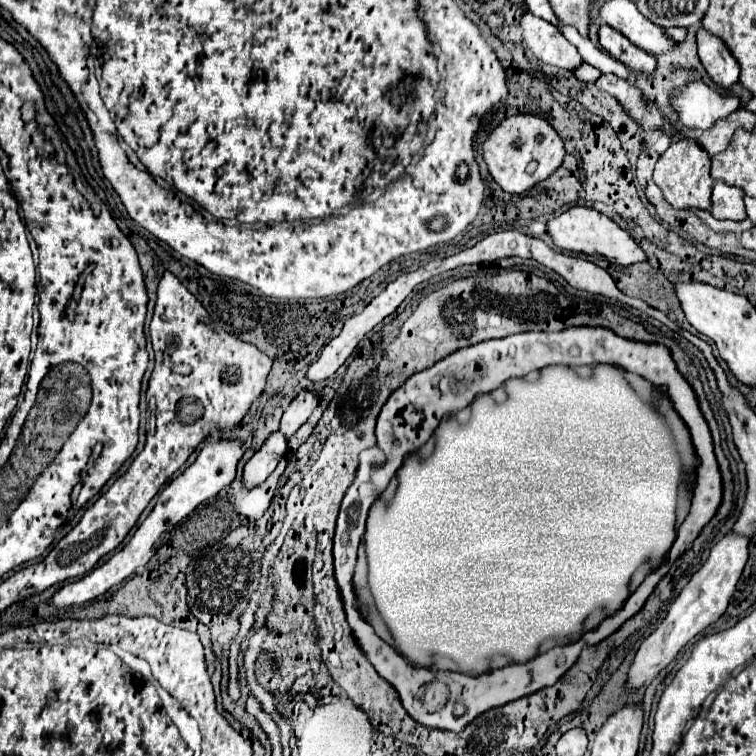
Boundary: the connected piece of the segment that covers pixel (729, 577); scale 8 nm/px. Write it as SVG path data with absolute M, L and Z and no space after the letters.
M729 531L719 543L711 547L707 561L681 589L681 593L669 607L669 613L663 619L663 623L641 643L635 655L635 661L629 669L627 689L645 687L661 669L665 669L675 659L675 655L679 653L683 645L687 645L699 631L707 629L711 623L715 623L725 613L729 599L735 593L735 585L741 577L741 571L747 563L747 545L749 545L749 539L745 535L737 535Z

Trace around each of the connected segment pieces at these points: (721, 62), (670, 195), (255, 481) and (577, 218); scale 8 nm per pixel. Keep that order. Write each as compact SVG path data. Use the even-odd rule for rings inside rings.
M699 25L697 29L697 55L709 77L723 89L729 89L739 81L737 59L729 53L727 45L719 37L703 29L703 25Z
M683 139L671 143L671 147L659 157L653 171L653 181L663 191L663 197L671 207L709 211L711 189L713 189L713 179L709 175L709 169L711 169L711 157L707 155L707 151L703 151L693 139Z
M275 431L267 437L267 441L261 445L261 449L247 461L243 469L243 481L247 487L261 485L271 471L277 467L279 459L287 451L287 439L281 431Z
M575 205L575 207L567 209L565 213L561 213L559 217L551 219L547 227L549 227L547 231L549 231L553 243L559 249L565 249L565 251L571 251L571 253L583 253L583 255L591 255L591 257L603 257L609 263L623 265L623 267L647 261L647 255L635 243L635 239L625 229L621 229L615 221L601 215L597 209Z

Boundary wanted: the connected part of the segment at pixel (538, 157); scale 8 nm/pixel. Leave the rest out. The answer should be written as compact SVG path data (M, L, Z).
M515 115L505 119L483 143L483 157L495 183L513 195L523 195L537 183L549 179L563 163L565 147L557 131L535 115Z

